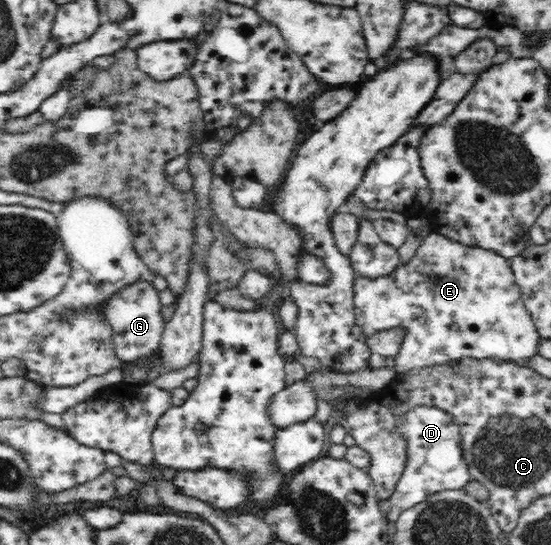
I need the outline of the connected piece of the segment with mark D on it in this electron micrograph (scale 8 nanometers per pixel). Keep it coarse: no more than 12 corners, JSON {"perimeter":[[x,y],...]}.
{"perimeter":[[419,406],[387,516],[471,480],[446,412]]}

